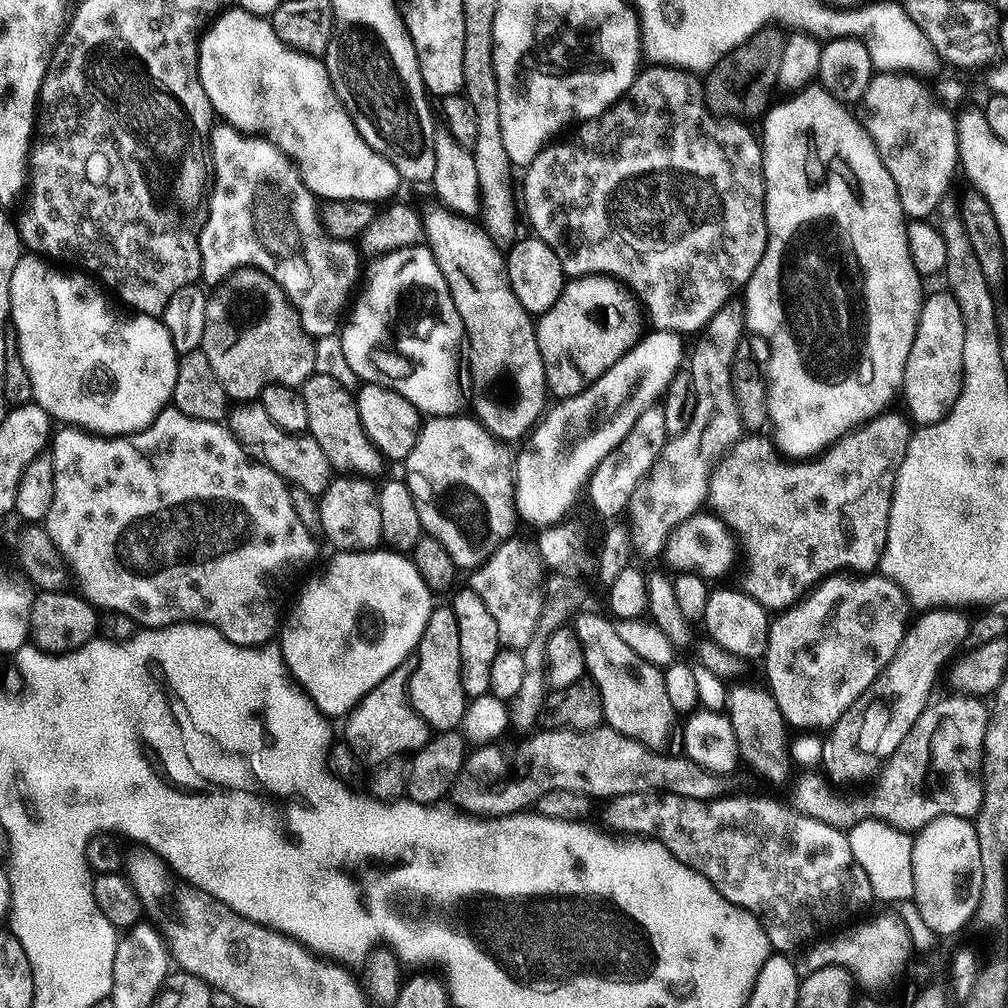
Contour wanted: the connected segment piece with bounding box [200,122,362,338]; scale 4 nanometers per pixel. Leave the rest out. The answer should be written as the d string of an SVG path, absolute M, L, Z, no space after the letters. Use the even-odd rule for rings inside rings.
M222 122L213 129L210 154L210 164L214 169L214 191L210 196L208 219L200 231L200 275L203 283L215 286L239 268L260 268L288 293L288 299L295 305L296 313L300 315L302 326L309 336L335 337L357 291L356 279L360 276L362 261L357 245L347 240L336 240L324 229L318 215L317 197L302 182L295 164L276 144L260 136L239 132L232 125Z

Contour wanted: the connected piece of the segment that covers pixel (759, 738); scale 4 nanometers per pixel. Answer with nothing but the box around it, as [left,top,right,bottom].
[726,685,792,784]

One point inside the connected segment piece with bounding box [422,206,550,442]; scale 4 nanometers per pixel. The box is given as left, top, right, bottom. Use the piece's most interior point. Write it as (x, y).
(508, 379)

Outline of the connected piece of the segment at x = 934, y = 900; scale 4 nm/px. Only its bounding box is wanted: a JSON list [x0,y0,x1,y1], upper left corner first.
[912,816,982,937]

